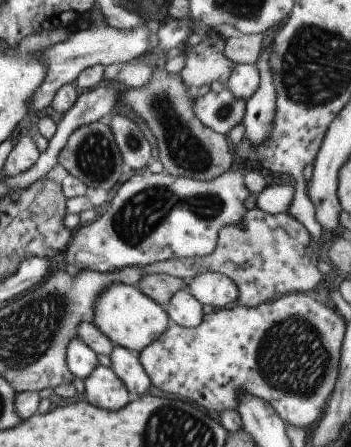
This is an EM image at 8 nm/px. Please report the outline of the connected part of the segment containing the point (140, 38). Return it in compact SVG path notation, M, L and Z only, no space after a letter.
M146 23L131 31L117 30L106 24L98 24L94 28L74 31L67 40L45 47L45 50L39 55L39 62L45 67L44 77L40 85L33 91L27 109L40 111L40 109L48 107L56 90L61 85L72 84L75 77L88 66L100 64L105 67L142 57L150 49L146 35L148 35Z

